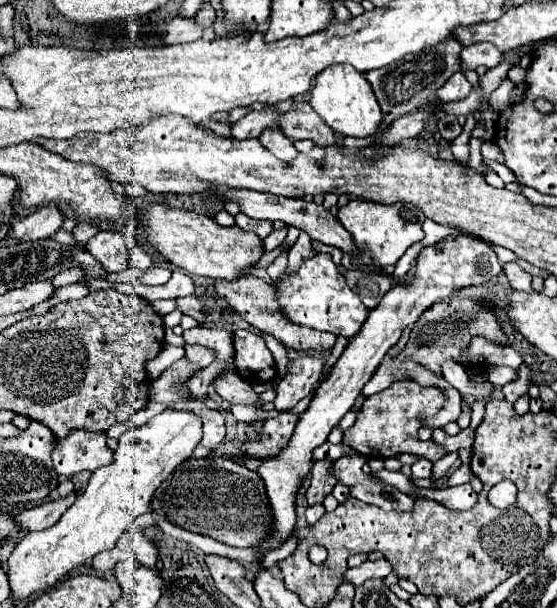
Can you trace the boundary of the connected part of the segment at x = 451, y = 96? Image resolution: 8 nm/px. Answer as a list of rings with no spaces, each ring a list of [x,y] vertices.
[[[457,71],[457,73],[437,91],[437,95],[439,95],[441,99],[445,99],[445,101],[459,101],[459,99],[465,99],[465,97],[469,95],[469,91],[471,91],[471,83],[467,81],[467,77],[465,77],[461,71]]]

